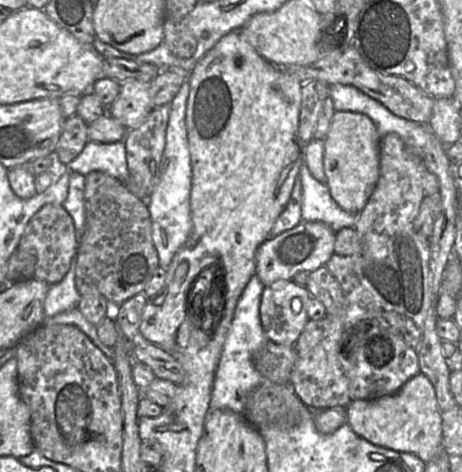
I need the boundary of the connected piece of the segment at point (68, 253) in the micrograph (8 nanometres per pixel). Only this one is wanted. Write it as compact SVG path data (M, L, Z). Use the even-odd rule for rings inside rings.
M47 204L30 219L17 249L36 256L34 278L52 285L60 282L68 273L78 247L76 229L70 214L63 205Z

